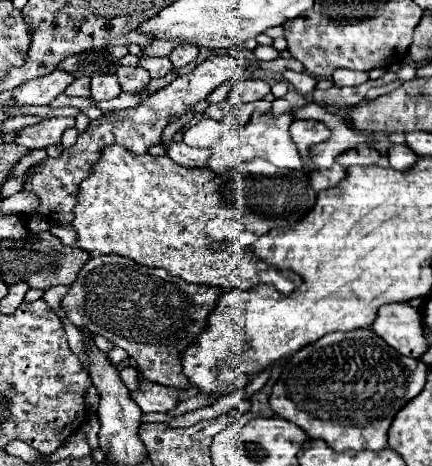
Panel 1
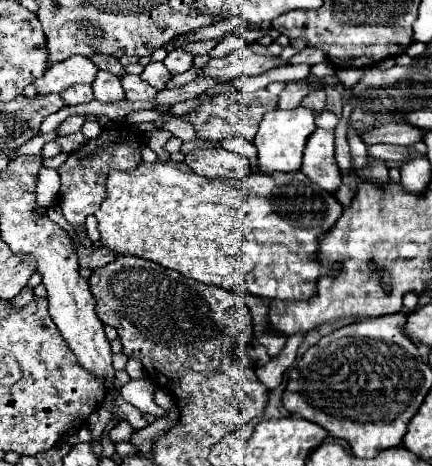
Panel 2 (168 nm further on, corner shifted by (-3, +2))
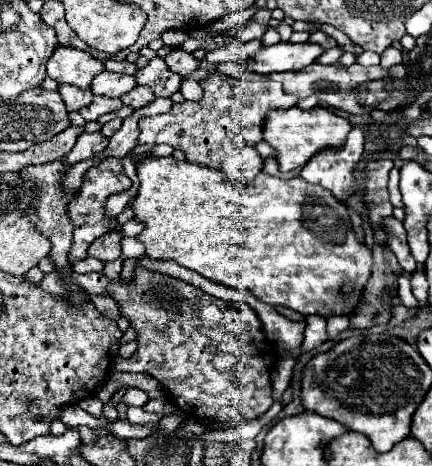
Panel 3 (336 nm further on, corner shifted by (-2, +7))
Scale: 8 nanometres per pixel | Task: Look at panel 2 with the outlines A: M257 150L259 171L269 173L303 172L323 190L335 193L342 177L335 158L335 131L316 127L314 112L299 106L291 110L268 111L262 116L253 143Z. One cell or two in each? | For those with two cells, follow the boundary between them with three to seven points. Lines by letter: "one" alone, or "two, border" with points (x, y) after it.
A: two, border (316, 127), (306, 139), (300, 170)

